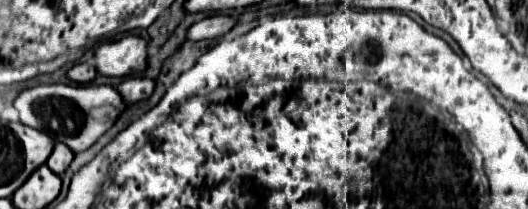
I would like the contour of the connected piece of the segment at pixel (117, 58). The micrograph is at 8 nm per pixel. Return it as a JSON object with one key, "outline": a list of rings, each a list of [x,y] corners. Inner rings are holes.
{"outline":[[[124,36],[122,40],[102,44],[94,54],[98,74],[122,78],[146,68],[146,40],[138,36]]]}

